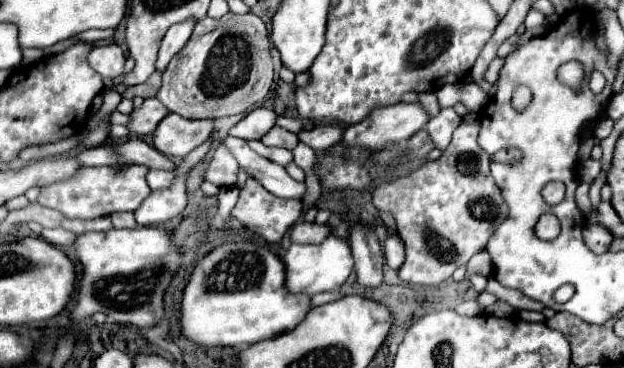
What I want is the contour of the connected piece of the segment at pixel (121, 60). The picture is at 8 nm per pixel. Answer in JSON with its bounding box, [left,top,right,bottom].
[89,44,125,78]

